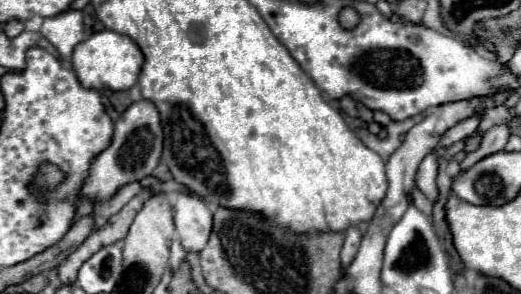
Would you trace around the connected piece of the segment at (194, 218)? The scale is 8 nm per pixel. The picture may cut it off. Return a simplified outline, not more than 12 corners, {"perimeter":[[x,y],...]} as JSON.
{"perimeter":[[191,194],[175,202],[185,252],[201,252],[213,228],[207,204]]}

